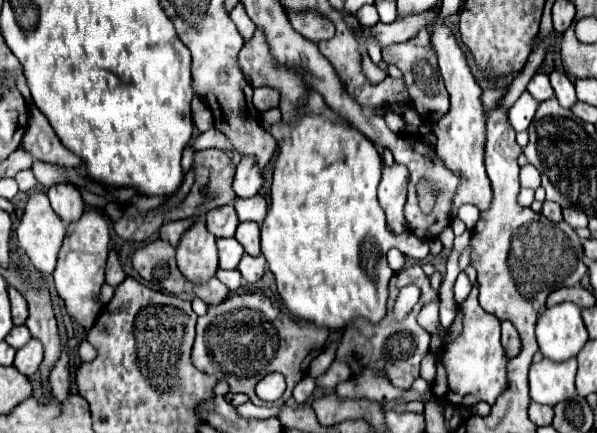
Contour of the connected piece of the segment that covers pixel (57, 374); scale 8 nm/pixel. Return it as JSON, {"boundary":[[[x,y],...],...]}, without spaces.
{"boundary":[[[66,348],[62,350],[62,356],[50,374],[50,386],[58,404],[64,404],[66,398],[70,396],[70,364],[68,364]]]}

